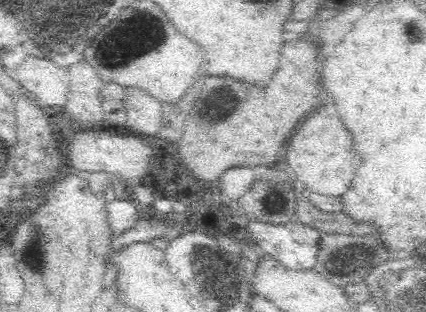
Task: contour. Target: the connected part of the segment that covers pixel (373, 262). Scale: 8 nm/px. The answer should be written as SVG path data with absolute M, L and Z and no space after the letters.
M321 234L318 263L314 269L340 287L348 283L362 282L369 276L372 268L384 265L392 259L392 251L388 251L386 244L378 241L378 237L380 236L355 237L348 234Z

